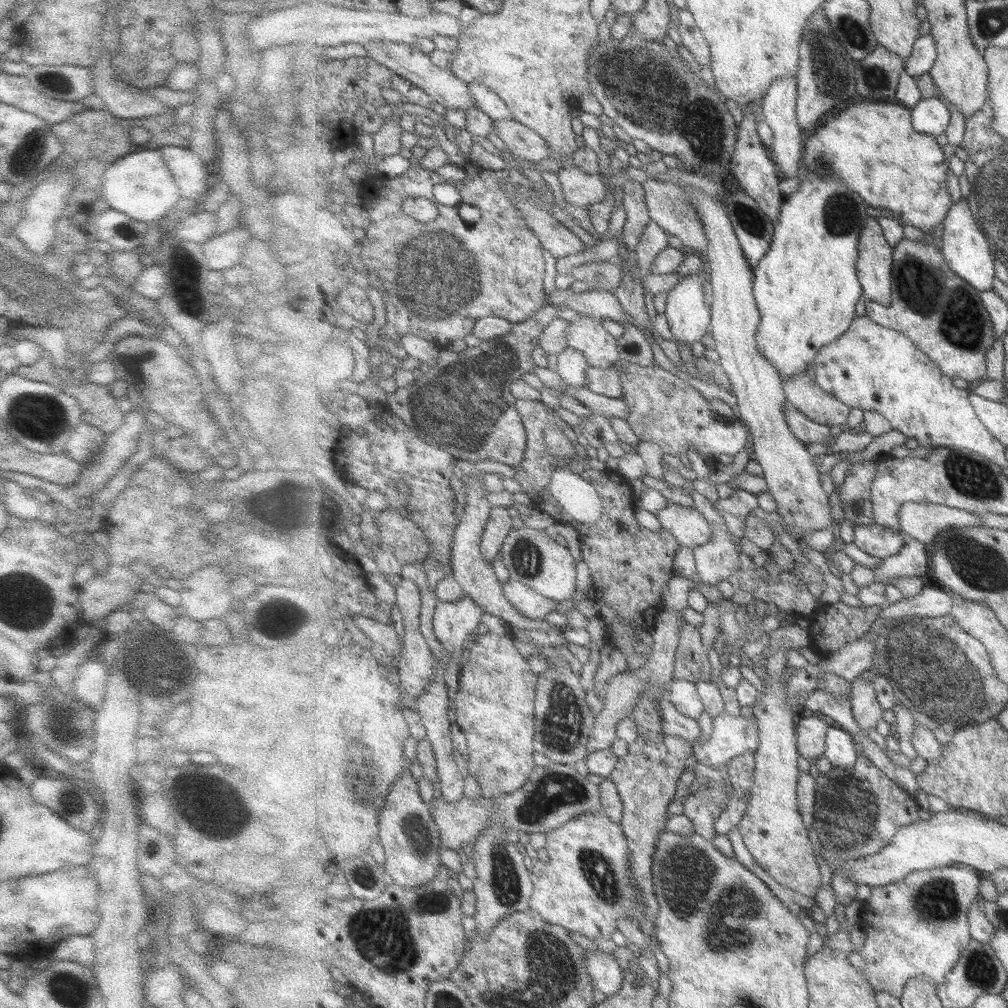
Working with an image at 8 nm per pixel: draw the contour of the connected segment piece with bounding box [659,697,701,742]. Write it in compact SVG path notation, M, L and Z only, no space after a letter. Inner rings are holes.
M659 700L659 708L662 716L663 732L669 736L678 736L688 742L697 741L701 736L701 728L695 719L681 714L677 707L666 700Z

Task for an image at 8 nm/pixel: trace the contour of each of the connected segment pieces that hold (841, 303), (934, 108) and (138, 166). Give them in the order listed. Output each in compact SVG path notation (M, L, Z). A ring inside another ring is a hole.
M803 172L798 189L785 197L768 253L754 268L754 295L762 319L758 326L758 347L783 380L803 374L813 367L819 351L834 343L857 314L857 302L864 296L858 275L858 244L860 232L866 227L868 205L853 190L849 190L838 176L823 178Z
M938 97L921 100L912 108L914 128L931 136L941 136L951 124L951 110Z
M149 145L128 152L110 164L105 169L102 184L103 196L109 208L123 212L129 218L145 222L149 226L159 222L171 207L181 204L177 185L160 150Z

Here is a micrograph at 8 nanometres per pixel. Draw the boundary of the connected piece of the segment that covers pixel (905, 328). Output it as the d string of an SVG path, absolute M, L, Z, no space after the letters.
M904 238L894 248L892 275L894 282L892 304L884 305L866 300L866 315L877 324L895 329L910 337L952 379L963 378L970 385L983 380L987 372L987 353L994 346L996 334L990 314L983 304L980 290L969 284L950 267L941 249L915 239Z

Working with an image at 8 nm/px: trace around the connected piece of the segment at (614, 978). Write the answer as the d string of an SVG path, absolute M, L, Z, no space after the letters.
M586 951L585 967L587 967L587 973L589 973L594 987L606 997L621 990L625 973L611 954Z

